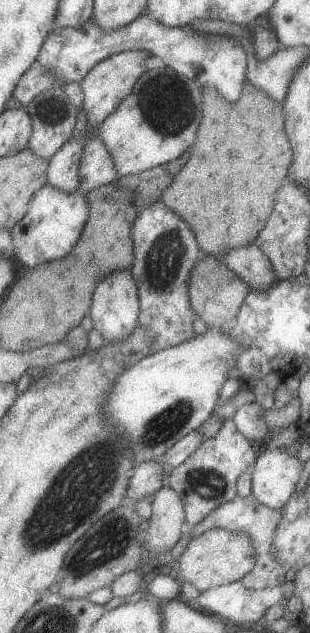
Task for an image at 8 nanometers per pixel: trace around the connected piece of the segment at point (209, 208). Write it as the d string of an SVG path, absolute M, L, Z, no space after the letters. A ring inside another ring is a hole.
M252 80L247 84L244 96L232 104L218 88L203 87L208 104L204 138L196 146L196 158L175 175L175 183L162 196L196 230L204 254L220 258L234 248L250 246L268 226L294 156L290 135L284 130L284 102L274 100Z

